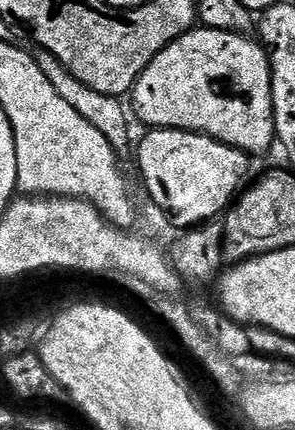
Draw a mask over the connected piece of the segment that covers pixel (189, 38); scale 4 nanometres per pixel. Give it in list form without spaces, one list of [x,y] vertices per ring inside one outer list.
[[[195,27],[176,39],[138,77],[132,90],[133,116],[139,117],[150,129],[183,129],[202,133],[230,145],[241,153],[255,155],[266,153],[275,144],[274,104],[272,103],[272,79],[270,78],[269,52],[253,36],[228,31],[216,31]]]

